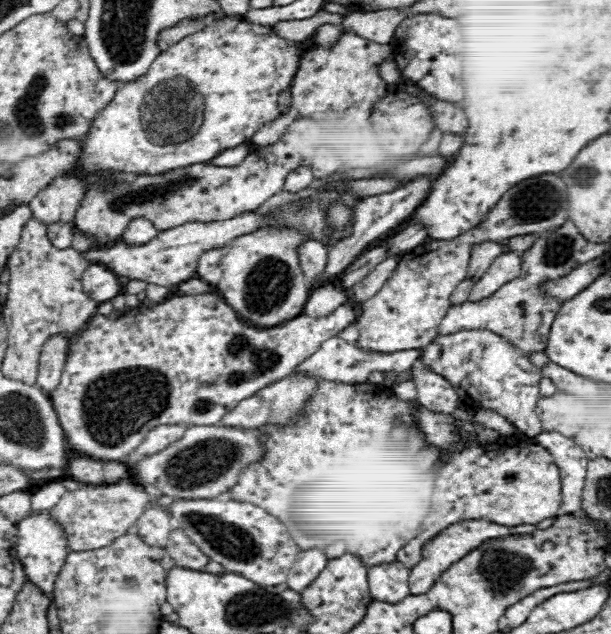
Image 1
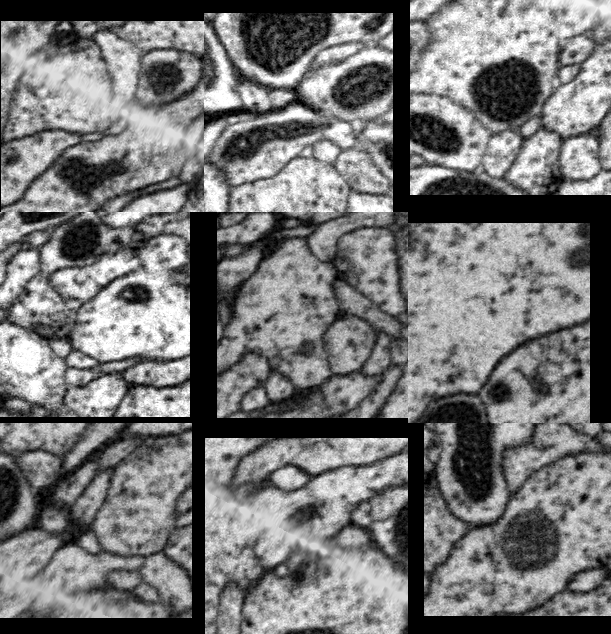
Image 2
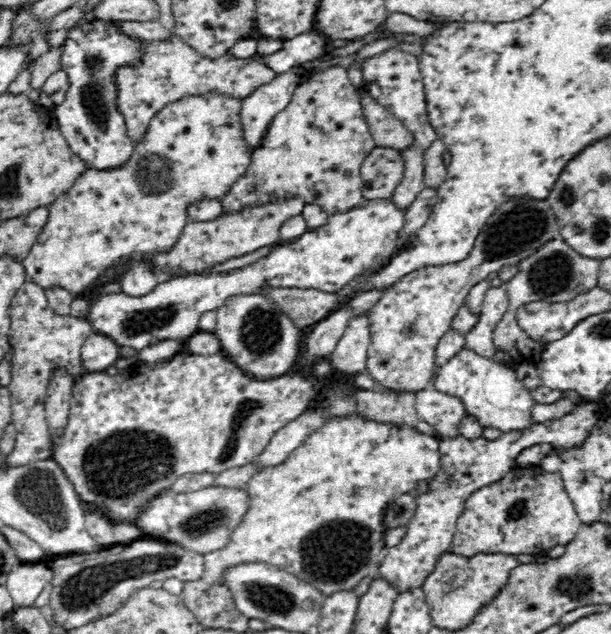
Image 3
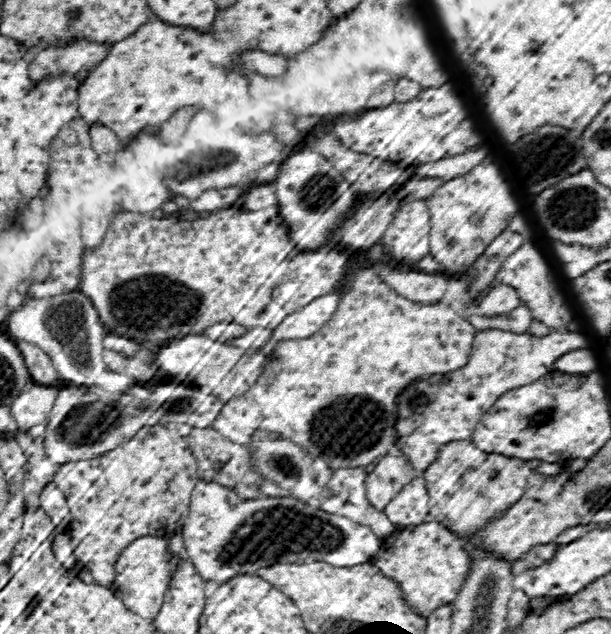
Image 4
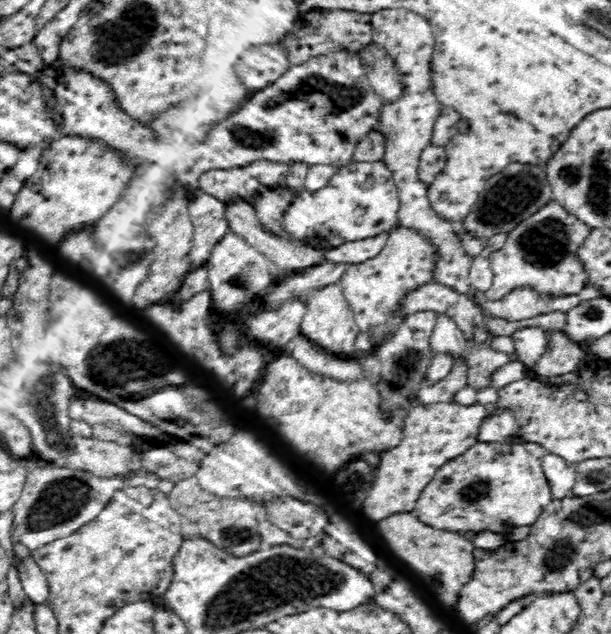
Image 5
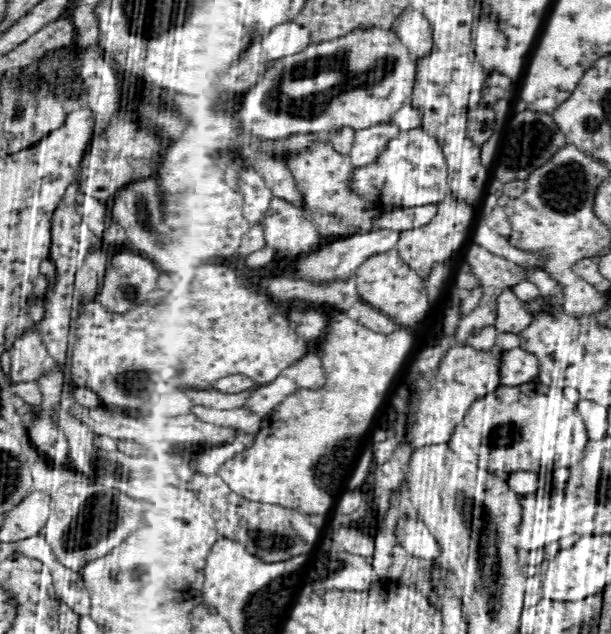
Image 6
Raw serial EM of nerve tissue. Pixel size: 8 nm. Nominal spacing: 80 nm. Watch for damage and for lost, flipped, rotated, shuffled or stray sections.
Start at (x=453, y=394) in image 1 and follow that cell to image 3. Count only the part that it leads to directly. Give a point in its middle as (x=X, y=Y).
(x=442, y=410)

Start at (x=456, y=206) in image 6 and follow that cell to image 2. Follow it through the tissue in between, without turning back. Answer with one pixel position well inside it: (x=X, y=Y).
(x=139, y=514)

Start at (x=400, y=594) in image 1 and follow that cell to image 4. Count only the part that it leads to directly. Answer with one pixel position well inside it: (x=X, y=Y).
(x=410, y=508)

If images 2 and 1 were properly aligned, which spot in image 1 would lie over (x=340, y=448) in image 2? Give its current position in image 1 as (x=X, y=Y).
(x=192, y=199)

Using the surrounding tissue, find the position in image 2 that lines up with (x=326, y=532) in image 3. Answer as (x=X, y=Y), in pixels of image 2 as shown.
(x=494, y=70)

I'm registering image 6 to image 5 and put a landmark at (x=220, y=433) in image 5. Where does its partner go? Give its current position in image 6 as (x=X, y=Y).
(x=243, y=441)

